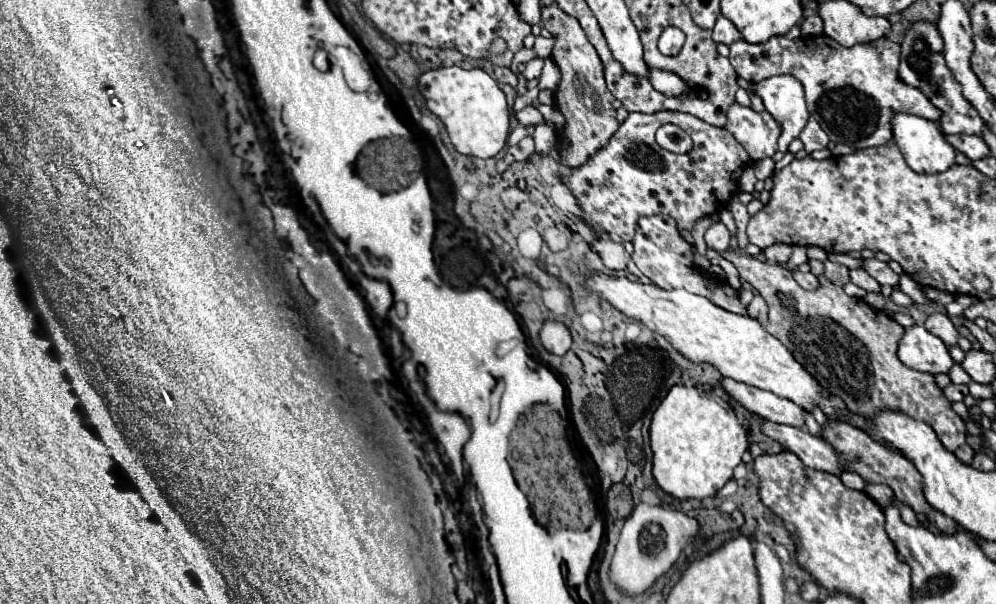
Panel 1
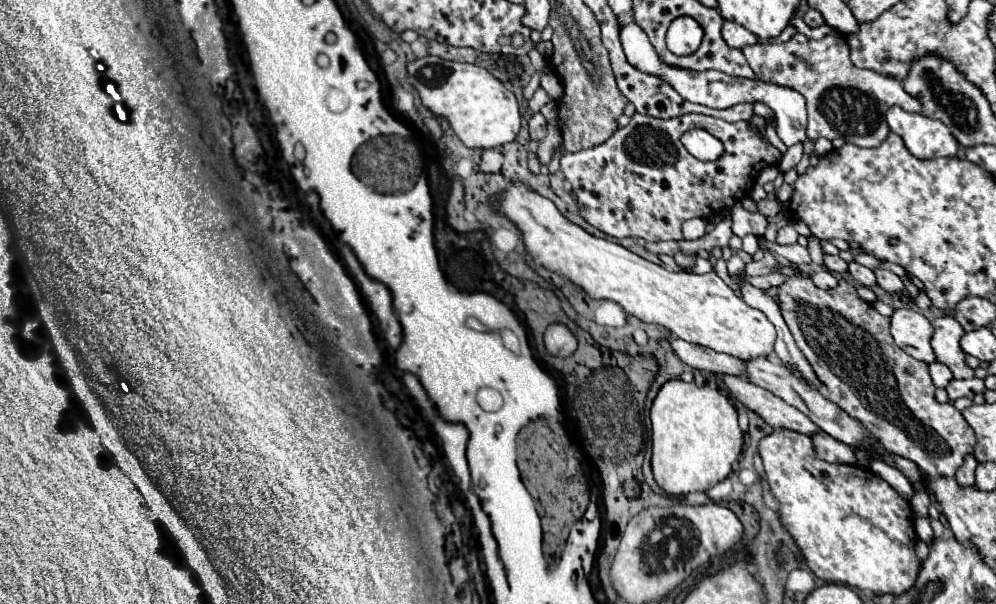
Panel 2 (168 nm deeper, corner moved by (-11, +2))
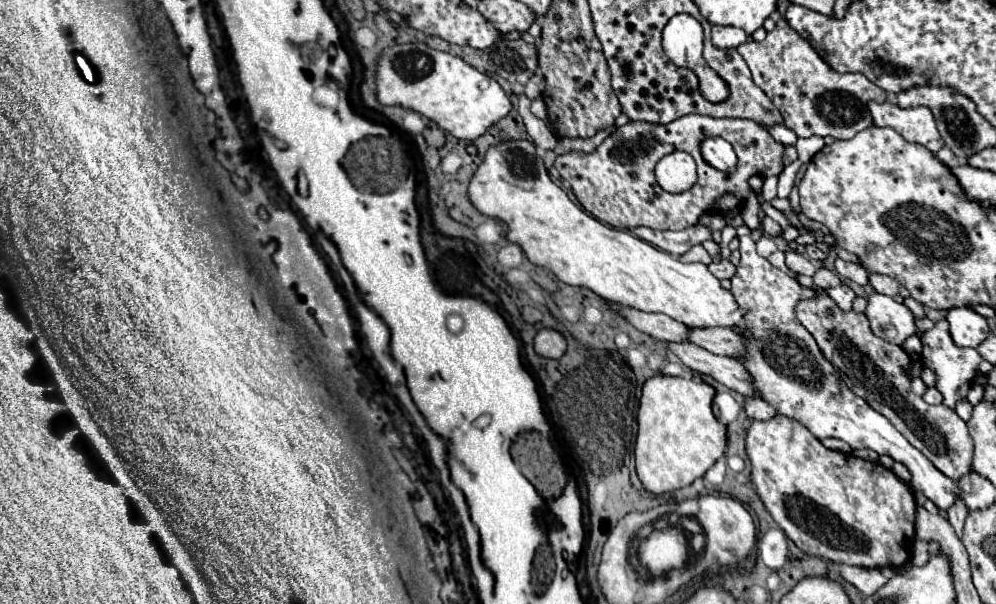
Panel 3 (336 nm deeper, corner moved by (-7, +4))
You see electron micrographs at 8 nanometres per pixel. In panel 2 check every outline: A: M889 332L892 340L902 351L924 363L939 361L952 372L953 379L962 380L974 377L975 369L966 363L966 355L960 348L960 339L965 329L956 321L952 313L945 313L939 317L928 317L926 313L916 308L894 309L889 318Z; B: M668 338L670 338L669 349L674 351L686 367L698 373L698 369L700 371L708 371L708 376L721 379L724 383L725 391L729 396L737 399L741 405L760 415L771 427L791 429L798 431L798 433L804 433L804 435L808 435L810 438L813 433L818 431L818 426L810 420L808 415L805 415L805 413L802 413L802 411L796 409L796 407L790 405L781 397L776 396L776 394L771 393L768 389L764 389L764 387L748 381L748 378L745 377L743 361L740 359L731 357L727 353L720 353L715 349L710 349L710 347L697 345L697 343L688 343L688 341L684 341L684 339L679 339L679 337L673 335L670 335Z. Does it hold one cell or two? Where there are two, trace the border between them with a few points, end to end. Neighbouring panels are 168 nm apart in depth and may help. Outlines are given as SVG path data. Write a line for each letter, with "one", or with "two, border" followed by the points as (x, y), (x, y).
A: two, border (931, 319), (932, 336), (930, 346), (936, 360)
B: two, border (711, 375), (714, 372), (725, 372), (744, 376)

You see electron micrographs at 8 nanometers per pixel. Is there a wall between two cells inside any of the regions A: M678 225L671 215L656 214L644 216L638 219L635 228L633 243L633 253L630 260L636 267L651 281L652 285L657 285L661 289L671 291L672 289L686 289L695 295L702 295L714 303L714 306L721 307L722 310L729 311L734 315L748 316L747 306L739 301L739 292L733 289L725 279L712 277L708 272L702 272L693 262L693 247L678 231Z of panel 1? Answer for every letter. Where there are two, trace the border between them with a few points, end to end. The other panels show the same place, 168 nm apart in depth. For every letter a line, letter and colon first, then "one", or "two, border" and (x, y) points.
A: one

